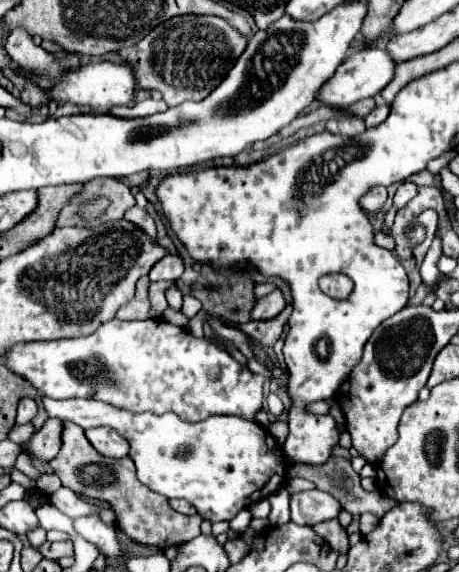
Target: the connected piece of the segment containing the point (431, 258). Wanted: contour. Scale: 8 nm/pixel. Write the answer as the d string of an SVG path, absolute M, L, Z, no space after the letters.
M437 234L433 238L433 244L431 244L431 248L429 248L429 252L427 252L425 260L423 260L423 266L421 266L421 280L427 286L427 292L429 294L433 294L435 284L437 284L437 278L441 274L439 268L437 268L437 262L439 262L441 254L443 254L443 242L441 242L441 236Z

